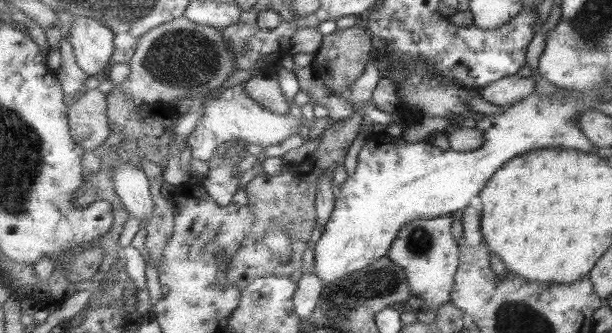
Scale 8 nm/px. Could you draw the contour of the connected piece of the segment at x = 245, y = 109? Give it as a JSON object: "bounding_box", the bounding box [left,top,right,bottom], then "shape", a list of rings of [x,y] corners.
{"bounding_box":[187,82,311,162],"shape":[[[245,82],[224,90],[214,99],[205,101],[201,111],[202,116],[187,138],[192,156],[203,162],[209,162],[216,155],[219,146],[225,145],[225,142],[233,142],[233,140],[245,140],[248,144],[257,144],[261,148],[267,148],[267,146],[287,140],[289,136],[298,134],[301,124],[306,126],[311,124],[303,116],[302,121],[299,121],[290,114],[280,116],[264,107],[247,95]]]}

